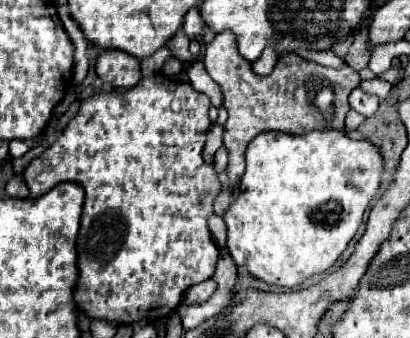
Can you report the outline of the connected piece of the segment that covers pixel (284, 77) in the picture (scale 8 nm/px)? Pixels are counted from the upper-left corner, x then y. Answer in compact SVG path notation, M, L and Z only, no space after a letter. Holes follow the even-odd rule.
M224 30L222 34L216 34L210 44L206 44L204 50L204 66L214 78L214 82L220 84L224 94L224 106L228 110L228 122L224 124L224 146L228 150L228 166L226 166L226 182L228 188L234 190L244 174L244 152L252 138L256 138L262 132L268 130L280 130L288 134L306 134L310 130L344 130L344 118L350 110L348 96L350 92L360 84L360 74L354 72L350 66L336 70L320 66L312 60L306 60L298 54L286 54L282 56L274 70L266 76L254 74L252 64L238 54L238 46L234 42L234 34L230 30ZM314 76L326 76L328 88L334 90L334 102L328 110L326 118L324 114L314 106L310 88L306 86Z

